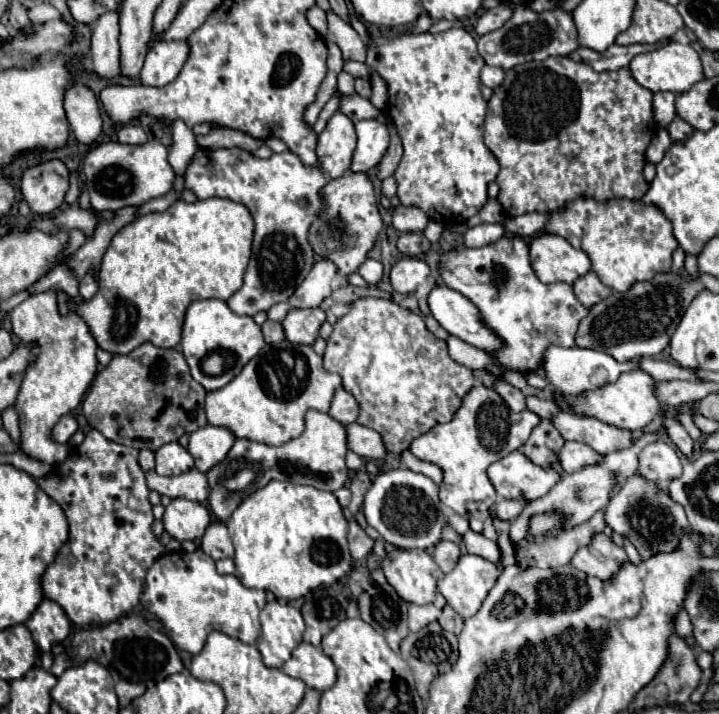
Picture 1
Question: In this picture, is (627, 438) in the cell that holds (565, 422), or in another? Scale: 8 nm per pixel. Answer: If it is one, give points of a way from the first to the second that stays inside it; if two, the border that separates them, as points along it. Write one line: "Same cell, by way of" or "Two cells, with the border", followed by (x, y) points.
Same cell, by way of (608, 439)

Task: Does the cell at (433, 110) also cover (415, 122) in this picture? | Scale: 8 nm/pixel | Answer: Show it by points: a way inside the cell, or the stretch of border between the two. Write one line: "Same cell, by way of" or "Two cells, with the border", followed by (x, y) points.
Same cell, by way of (424, 118)

